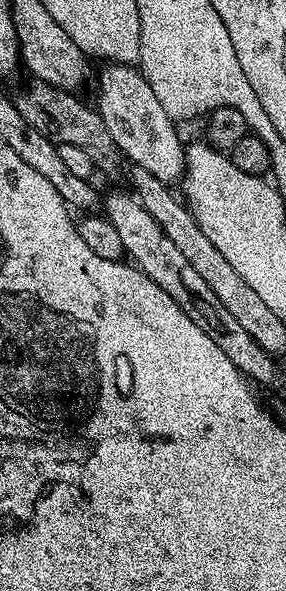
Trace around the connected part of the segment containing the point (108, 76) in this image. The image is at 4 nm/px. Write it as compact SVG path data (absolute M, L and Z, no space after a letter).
M106 63L102 68L105 69L102 70L101 77L97 80L95 111L107 130L107 134L111 136L114 149L118 153L122 152L130 160L130 165L150 172L155 178L164 182L178 181L185 169L183 143L181 144L176 130L173 129L174 121L167 114L167 110L163 110L163 106L159 106L159 100L152 93L149 83L141 77L141 73L136 67L127 64Z

